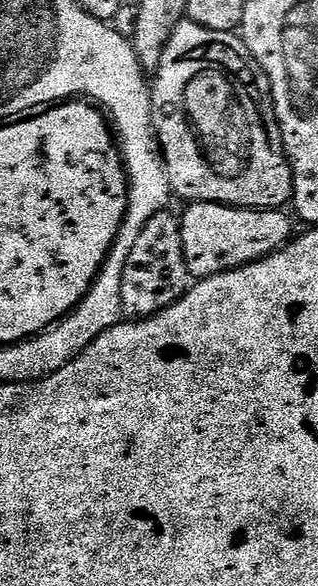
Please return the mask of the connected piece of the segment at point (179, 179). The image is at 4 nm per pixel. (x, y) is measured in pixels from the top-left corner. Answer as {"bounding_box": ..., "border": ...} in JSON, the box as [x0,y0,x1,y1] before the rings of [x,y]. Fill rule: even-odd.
{"bounding_box":[151,19,292,210],"border":[[[184,19],[168,37],[164,44],[160,64],[154,69],[156,81],[151,86],[152,91],[152,118],[156,128],[156,142],[160,144],[160,154],[164,157],[164,166],[170,179],[170,187],[177,198],[184,203],[194,201],[213,201],[219,205],[231,205],[233,209],[278,209],[283,210],[292,200],[292,169],[284,155],[282,134],[278,127],[276,112],[272,106],[272,92],[268,76],[258,67],[254,55],[246,47],[244,38],[236,33],[222,31],[206,31],[198,27],[198,23]]]}

